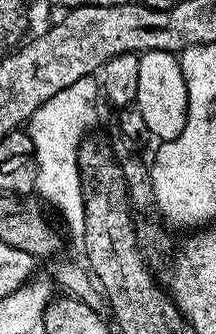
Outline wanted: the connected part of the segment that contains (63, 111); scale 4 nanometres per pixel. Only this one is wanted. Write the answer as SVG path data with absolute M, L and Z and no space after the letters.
M87 79L68 84L64 92L56 92L52 100L40 104L28 123L28 133L34 145L34 159L38 165L34 188L37 197L47 207L55 206L58 214L74 228L84 224L84 200L82 199L82 177L78 171L78 149L87 137L90 125L97 120L94 98L86 94Z

